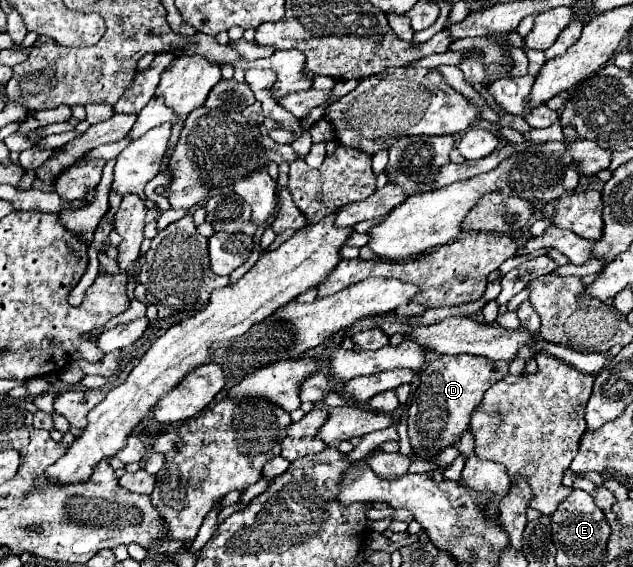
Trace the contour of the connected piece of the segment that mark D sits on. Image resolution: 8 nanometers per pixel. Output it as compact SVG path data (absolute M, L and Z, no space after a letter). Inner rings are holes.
M438 355L420 373L420 385L408 409L408 435L418 459L428 459L444 447L454 445L468 429L472 411L480 405L484 391L508 375L508 363L490 361L480 355Z

